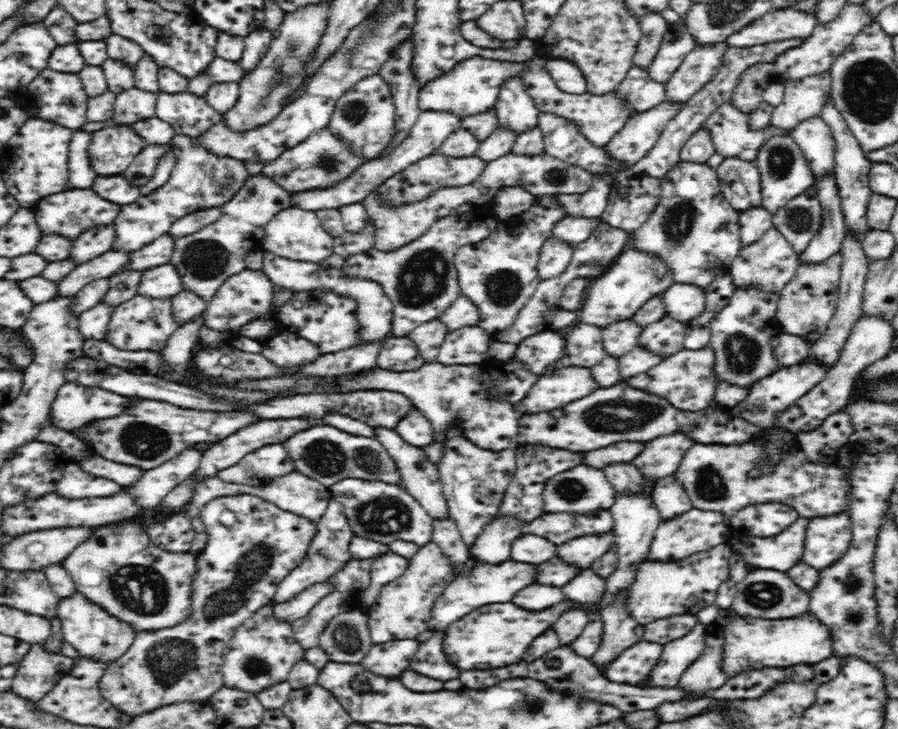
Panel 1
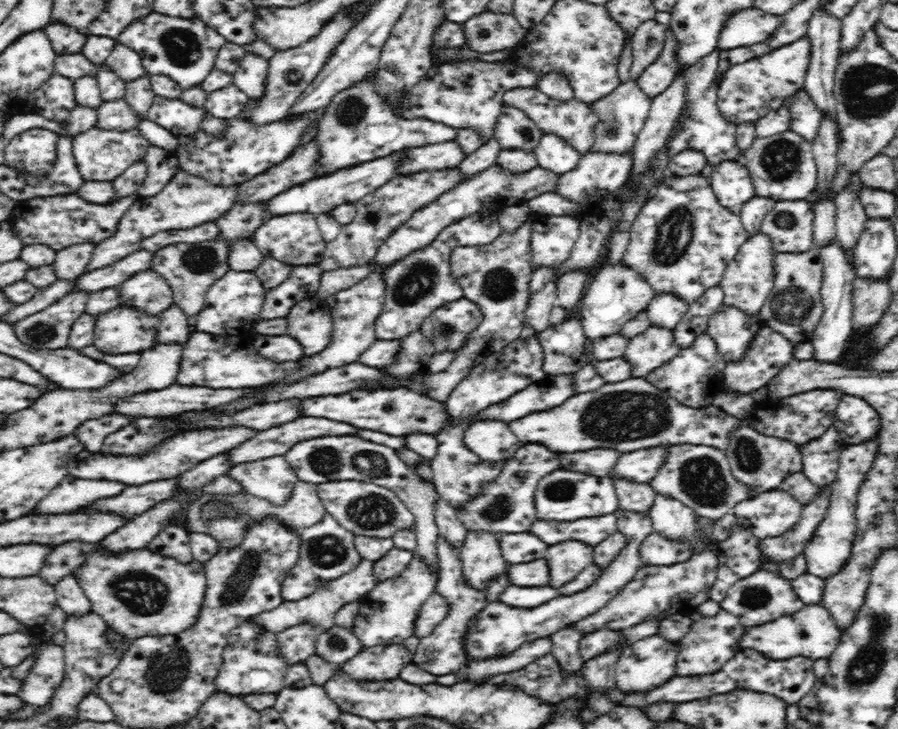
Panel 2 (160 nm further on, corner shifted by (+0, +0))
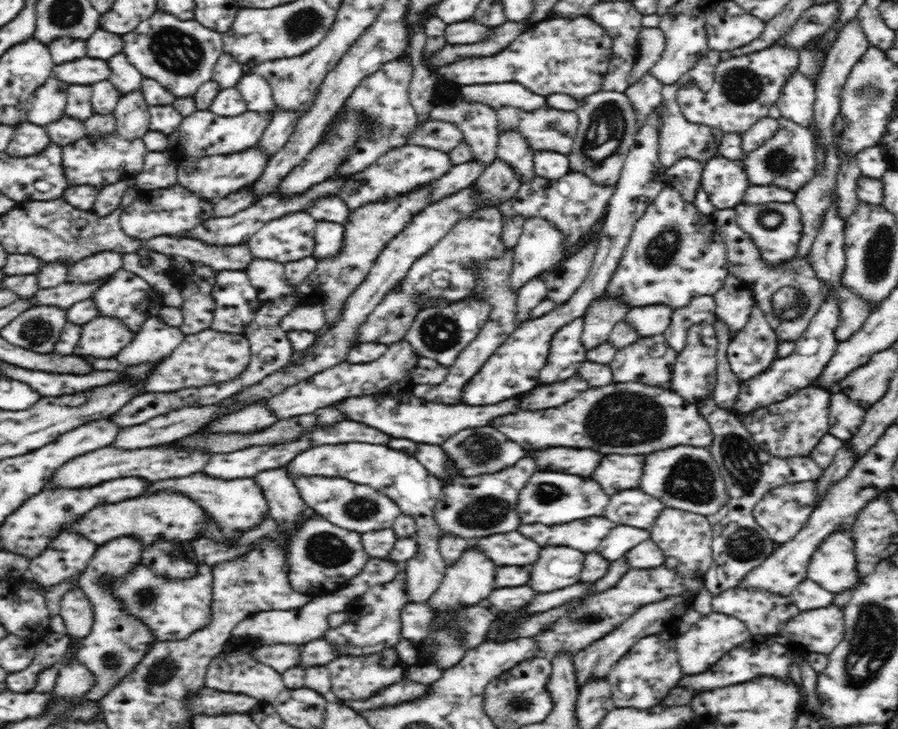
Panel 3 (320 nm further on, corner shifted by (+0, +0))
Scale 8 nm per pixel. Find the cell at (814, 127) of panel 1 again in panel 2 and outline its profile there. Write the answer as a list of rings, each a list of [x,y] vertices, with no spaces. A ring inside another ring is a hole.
[[[804,88],[795,93],[793,103],[789,106],[791,116],[790,128],[812,142],[817,135],[819,124],[821,123],[822,113],[816,108],[816,103],[808,95]]]

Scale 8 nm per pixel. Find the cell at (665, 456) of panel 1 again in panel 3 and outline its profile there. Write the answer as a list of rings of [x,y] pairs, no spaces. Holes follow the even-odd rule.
[[[604,456],[602,464],[592,473],[608,496],[639,486],[643,473],[644,456]]]

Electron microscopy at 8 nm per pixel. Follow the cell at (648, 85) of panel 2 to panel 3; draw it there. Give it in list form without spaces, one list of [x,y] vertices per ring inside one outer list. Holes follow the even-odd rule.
[[[648,72],[625,90],[624,93],[634,109],[638,129],[646,122],[648,114],[654,112],[654,108],[660,105],[660,91],[663,86],[664,84]]]

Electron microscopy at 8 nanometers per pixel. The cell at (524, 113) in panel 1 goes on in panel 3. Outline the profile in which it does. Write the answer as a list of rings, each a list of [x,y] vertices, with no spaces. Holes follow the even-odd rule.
[[[515,130],[499,132],[497,158],[507,162],[517,174],[521,183],[532,180],[534,172],[534,151],[529,142]]]

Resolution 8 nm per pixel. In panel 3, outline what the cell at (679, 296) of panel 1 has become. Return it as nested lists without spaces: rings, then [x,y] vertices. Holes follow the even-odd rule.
[[[664,305],[632,307],[624,322],[631,324],[639,337],[654,336],[668,328],[672,314],[674,310]]]

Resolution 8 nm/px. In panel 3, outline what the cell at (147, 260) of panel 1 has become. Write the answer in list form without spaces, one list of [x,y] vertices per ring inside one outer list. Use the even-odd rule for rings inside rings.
[[[100,279],[89,284],[64,283],[55,288],[40,289],[31,296],[32,301],[34,301],[34,307],[50,306],[66,310],[71,308],[76,302],[91,298],[93,293],[108,279]]]

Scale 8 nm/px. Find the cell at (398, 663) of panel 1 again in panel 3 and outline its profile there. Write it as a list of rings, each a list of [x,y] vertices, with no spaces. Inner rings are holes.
[[[394,647],[386,648],[368,656],[340,655],[327,664],[331,674],[332,694],[339,700],[364,700],[372,698],[382,686],[392,686],[403,678],[404,664]]]

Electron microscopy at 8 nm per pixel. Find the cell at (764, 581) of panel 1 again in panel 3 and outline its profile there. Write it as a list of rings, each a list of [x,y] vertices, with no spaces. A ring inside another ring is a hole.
[[[730,588],[712,598],[714,612],[724,612],[739,618],[748,626],[752,636],[768,636],[780,630],[780,624],[794,618],[800,612],[792,604],[790,596],[778,596],[772,592],[750,592],[742,588]]]

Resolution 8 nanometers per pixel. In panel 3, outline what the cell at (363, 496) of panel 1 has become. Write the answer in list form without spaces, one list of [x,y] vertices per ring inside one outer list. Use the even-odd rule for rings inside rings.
[[[289,474],[301,494],[305,506],[315,510],[316,515],[332,525],[360,533],[390,528],[401,512],[400,507],[385,494],[362,483],[350,482],[347,478],[306,477]]]

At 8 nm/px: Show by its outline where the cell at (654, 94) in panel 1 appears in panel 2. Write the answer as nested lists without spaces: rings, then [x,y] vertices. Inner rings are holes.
[[[629,79],[628,82],[620,83],[610,94],[589,103],[589,107],[598,117],[599,122],[594,125],[594,144],[589,152],[622,154],[631,150],[649,115],[651,102],[652,98],[644,94],[637,81]]]

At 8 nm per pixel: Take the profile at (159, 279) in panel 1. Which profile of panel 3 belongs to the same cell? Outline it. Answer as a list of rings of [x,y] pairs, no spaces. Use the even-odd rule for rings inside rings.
[[[120,269],[96,290],[91,296],[96,311],[100,317],[116,318],[120,323],[125,324],[130,330],[136,332],[148,318],[158,315],[160,310],[165,306],[162,297],[156,292],[146,280],[132,272]]]

